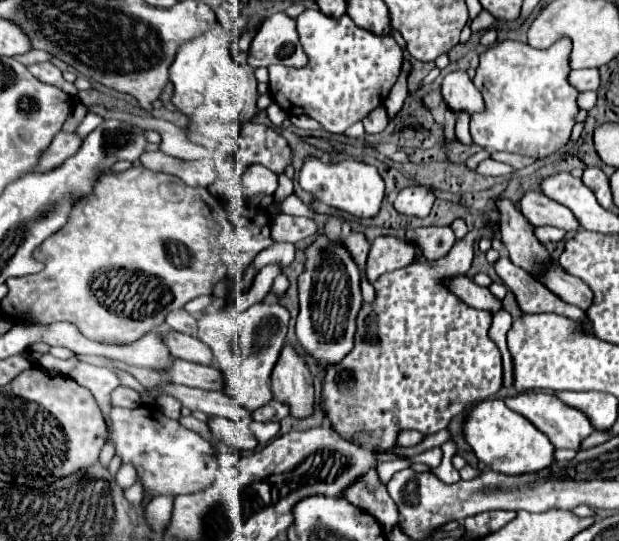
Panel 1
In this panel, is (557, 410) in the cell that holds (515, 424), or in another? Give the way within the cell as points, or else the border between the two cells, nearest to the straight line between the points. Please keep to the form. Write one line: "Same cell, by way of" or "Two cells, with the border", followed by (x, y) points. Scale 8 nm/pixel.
Two cells, with the border (505, 400), (509, 409), (512, 409), (515, 413), (520, 413), (525, 419), (528, 419), (541, 433), (544, 433), (549, 438), (549, 441), (556, 449)

